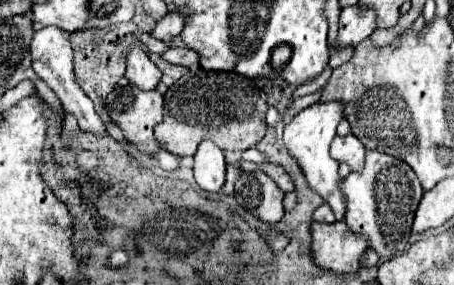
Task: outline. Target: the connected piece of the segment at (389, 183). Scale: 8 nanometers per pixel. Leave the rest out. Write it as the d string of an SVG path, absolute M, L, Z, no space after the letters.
M367 150L363 170L351 172L343 178L339 188L347 200L347 226L357 234L365 234L373 250L377 250L383 258L391 258L409 246L415 210L423 196L423 188L411 166L389 154Z

